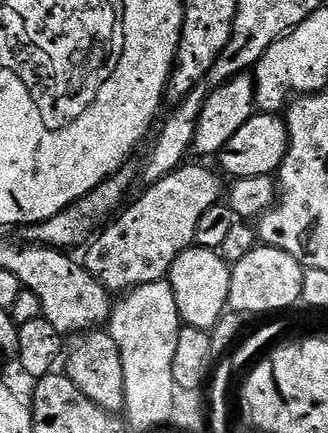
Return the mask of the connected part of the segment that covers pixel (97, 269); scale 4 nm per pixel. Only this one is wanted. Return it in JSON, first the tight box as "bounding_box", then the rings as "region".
{"bounding_box":[83,163,223,291],"region":[[[186,163],[159,183],[148,186],[129,210],[126,208],[96,234],[83,264],[106,289],[130,291],[138,285],[166,280],[175,259],[198,240],[204,216],[222,200],[223,189],[221,193],[222,174],[216,168],[193,164]]]}

